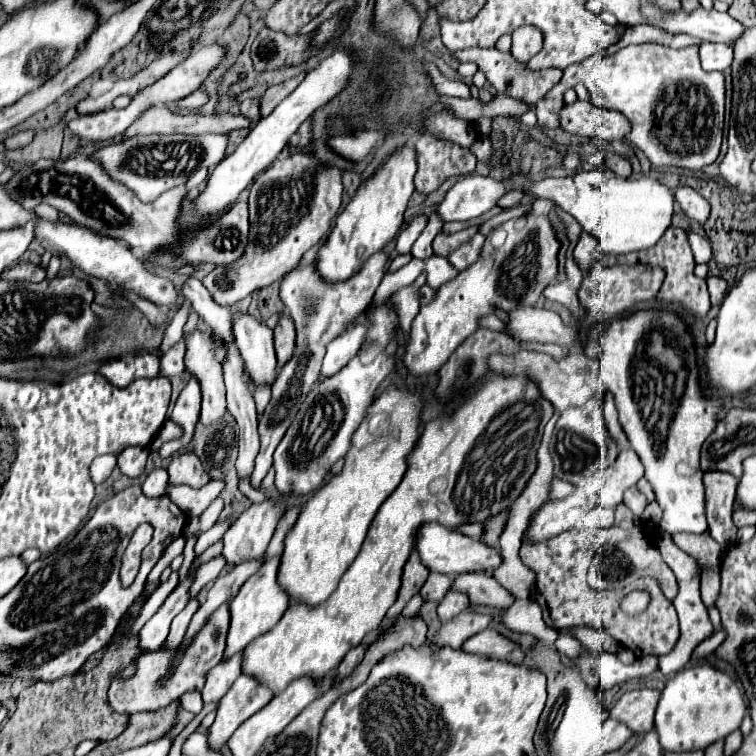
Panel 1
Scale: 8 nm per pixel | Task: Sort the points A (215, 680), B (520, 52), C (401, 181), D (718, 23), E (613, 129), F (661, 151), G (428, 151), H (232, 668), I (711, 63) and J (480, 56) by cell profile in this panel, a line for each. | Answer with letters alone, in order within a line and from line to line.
A H
B
C
D
E
F
G
I
J

